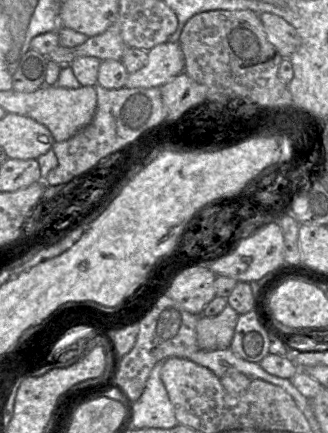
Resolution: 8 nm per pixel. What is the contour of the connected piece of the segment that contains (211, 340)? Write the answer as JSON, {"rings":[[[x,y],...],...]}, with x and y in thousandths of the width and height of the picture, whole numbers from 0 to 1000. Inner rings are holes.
{"rings":[[[698,704],[649,732],[610,730],[598,751],[610,808],[671,808],[701,801],[729,725]]]}

